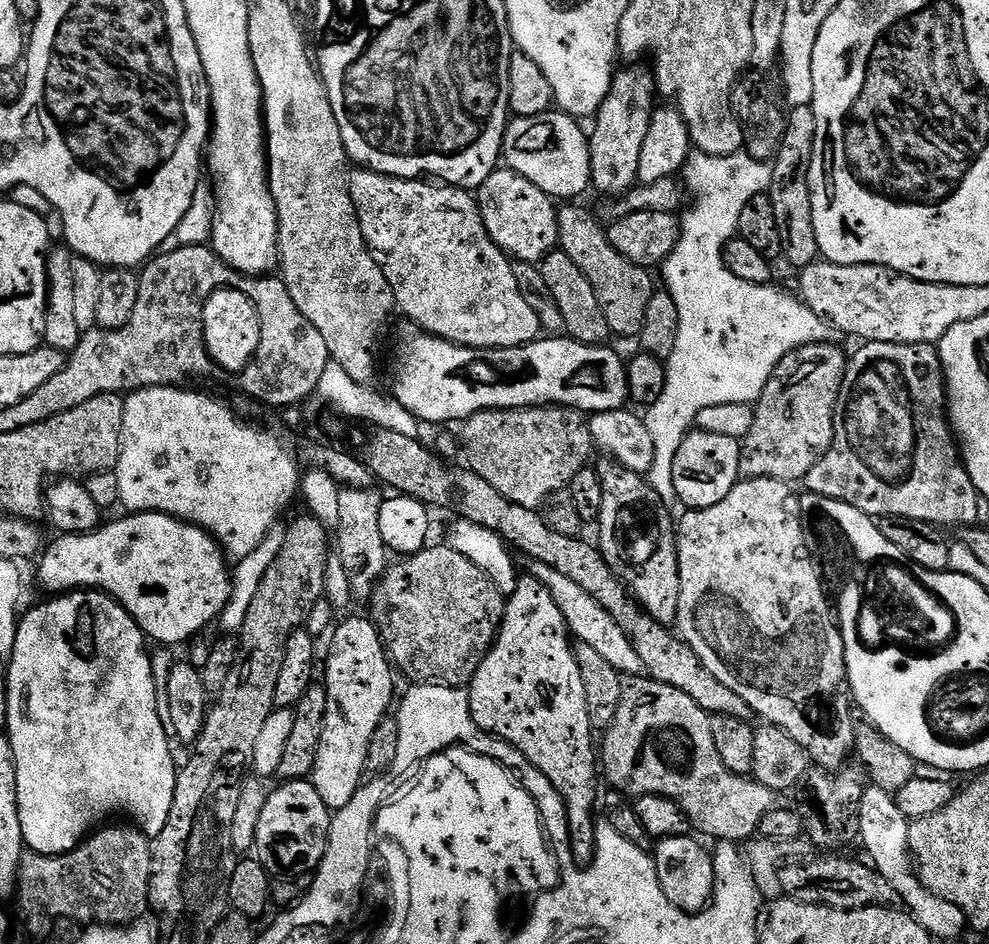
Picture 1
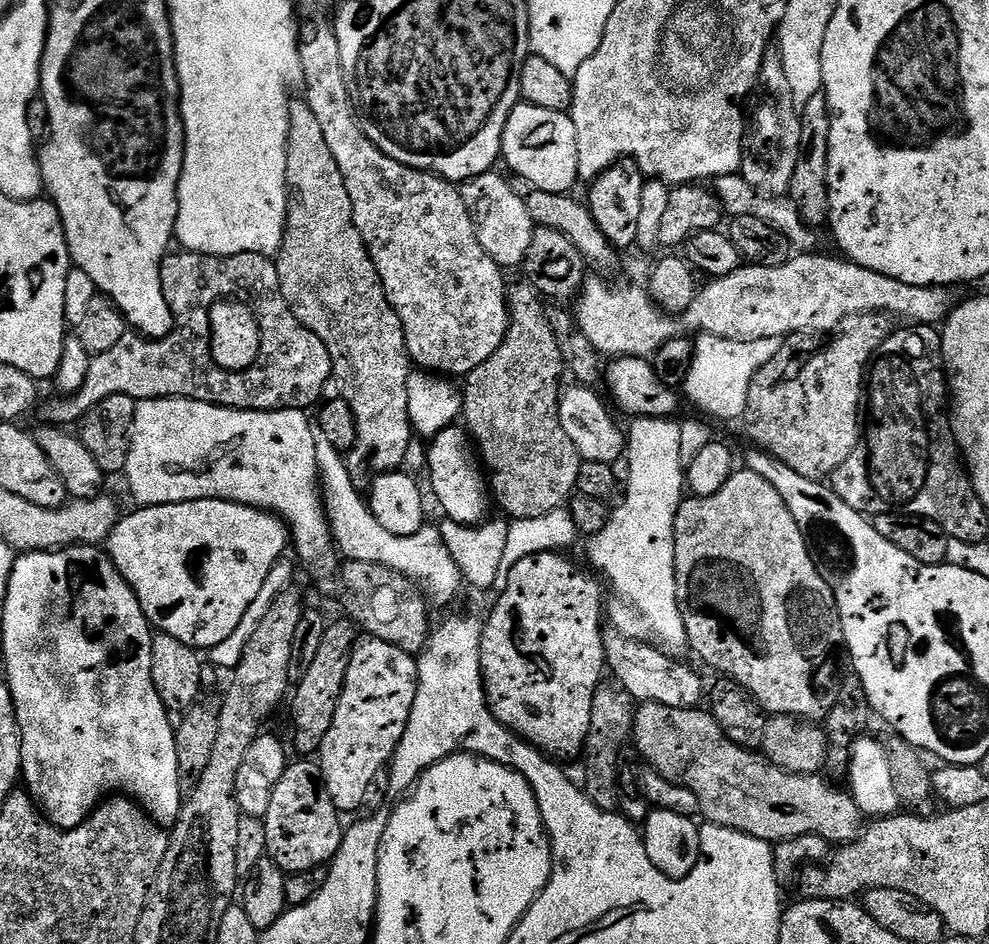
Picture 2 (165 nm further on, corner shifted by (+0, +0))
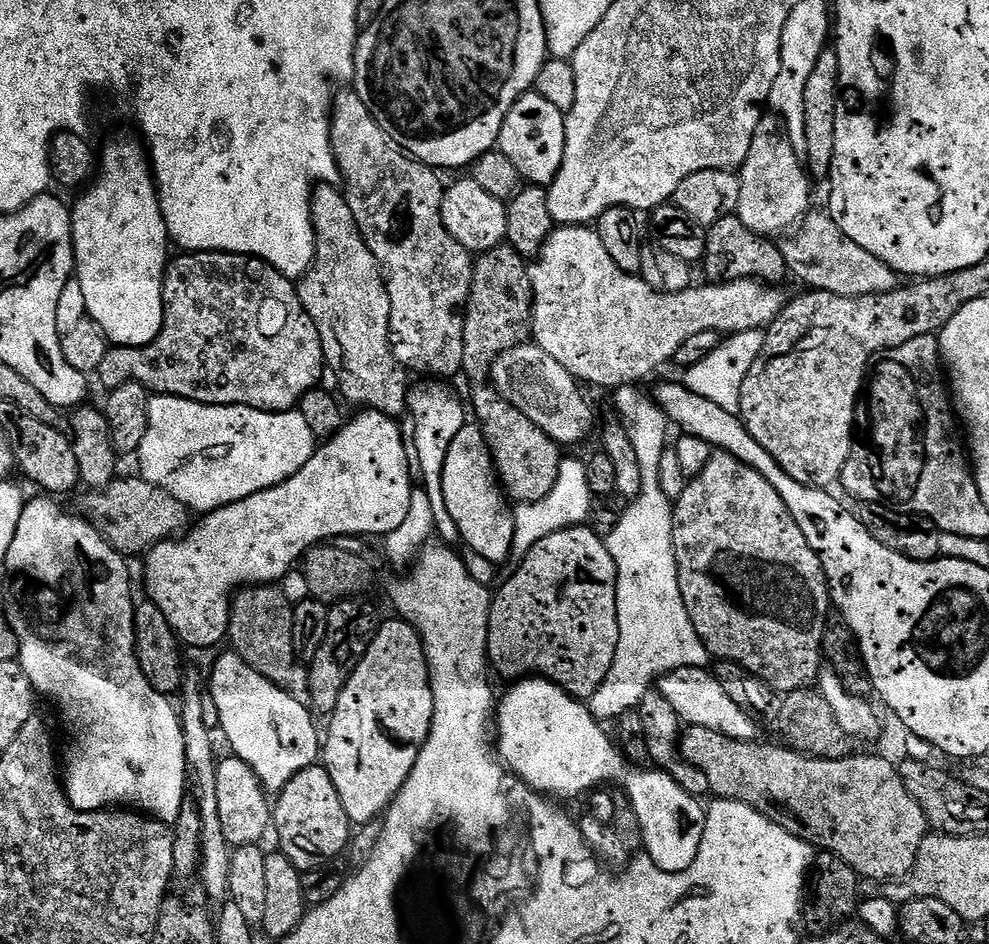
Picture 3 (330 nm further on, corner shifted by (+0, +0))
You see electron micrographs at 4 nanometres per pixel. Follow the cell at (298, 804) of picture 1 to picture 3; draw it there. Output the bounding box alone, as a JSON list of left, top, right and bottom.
[274,763,348,870]

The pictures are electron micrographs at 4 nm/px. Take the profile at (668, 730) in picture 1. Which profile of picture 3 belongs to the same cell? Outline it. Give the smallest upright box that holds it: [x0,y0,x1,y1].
[680,726,930,882]

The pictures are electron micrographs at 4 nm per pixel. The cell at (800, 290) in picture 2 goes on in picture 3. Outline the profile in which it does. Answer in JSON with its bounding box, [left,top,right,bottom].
[530,226,786,390]

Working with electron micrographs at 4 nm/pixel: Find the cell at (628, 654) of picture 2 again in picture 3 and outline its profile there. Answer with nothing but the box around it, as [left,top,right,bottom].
[658,667,756,740]

